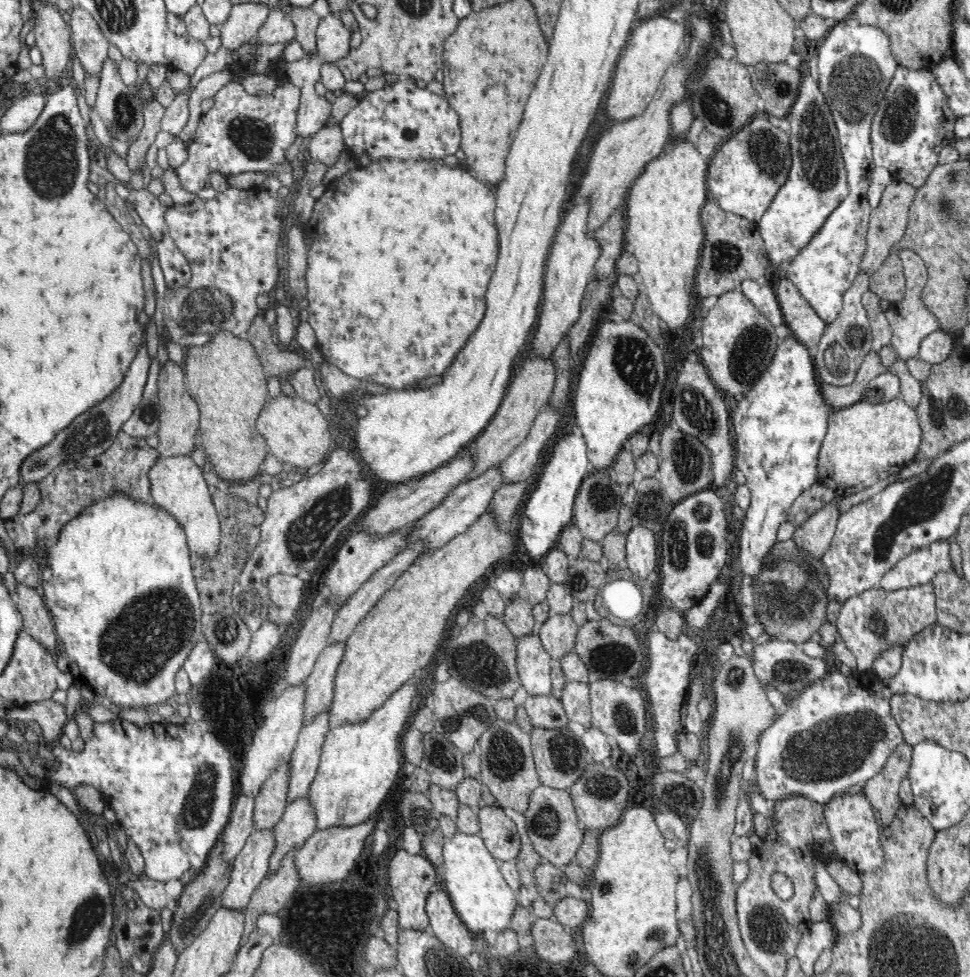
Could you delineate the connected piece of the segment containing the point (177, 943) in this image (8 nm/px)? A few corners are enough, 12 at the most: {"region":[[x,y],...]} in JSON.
{"region":[[213,849],[176,900],[163,942],[179,953],[221,909],[232,865]]}

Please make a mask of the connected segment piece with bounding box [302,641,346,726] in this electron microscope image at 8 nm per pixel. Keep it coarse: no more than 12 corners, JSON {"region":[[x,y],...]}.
{"region":[[346,642],[330,643],[304,680],[306,726],[334,698]]}

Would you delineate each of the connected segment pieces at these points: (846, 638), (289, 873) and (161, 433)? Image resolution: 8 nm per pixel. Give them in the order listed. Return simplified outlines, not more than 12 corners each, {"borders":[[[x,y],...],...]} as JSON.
{"borders":[[[932,584],[843,602],[837,635],[866,674],[936,624]],[[288,852],[250,897],[244,930],[262,914],[284,911],[301,878]],[[180,365],[158,377],[159,456],[198,446],[199,409]]]}

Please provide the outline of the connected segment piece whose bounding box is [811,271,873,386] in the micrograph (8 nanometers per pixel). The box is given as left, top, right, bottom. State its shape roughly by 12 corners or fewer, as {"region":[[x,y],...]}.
{"region":[[859,271],[811,351],[824,383],[850,386],[872,350]]}

